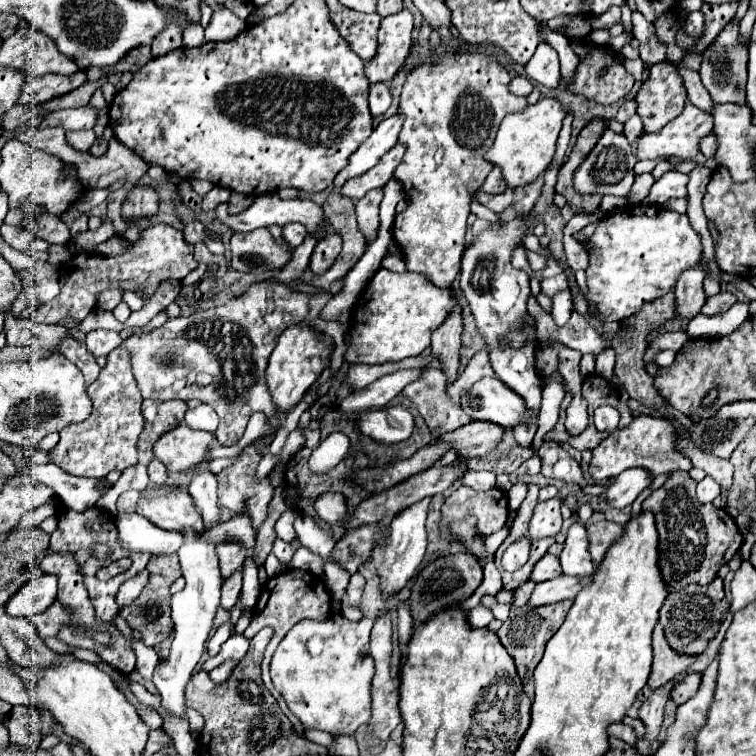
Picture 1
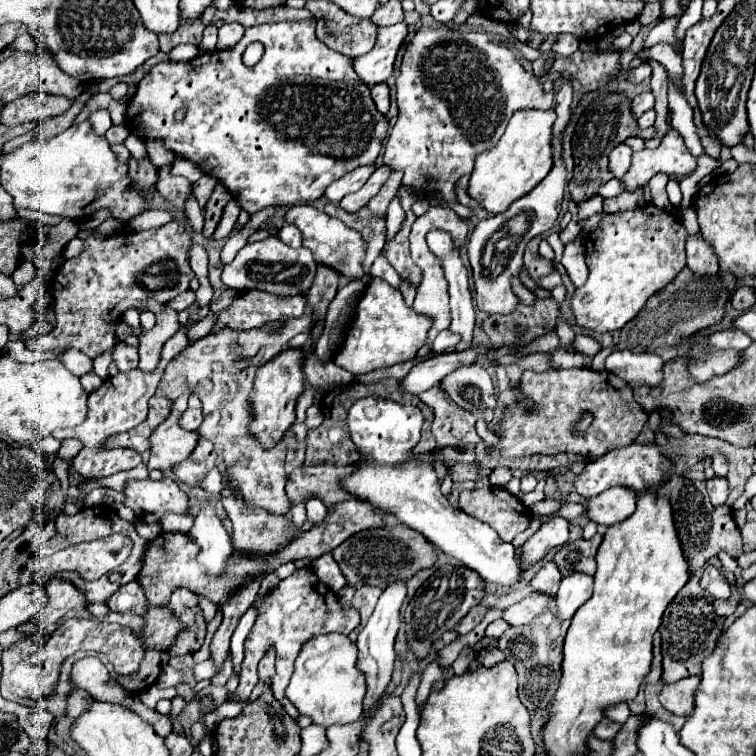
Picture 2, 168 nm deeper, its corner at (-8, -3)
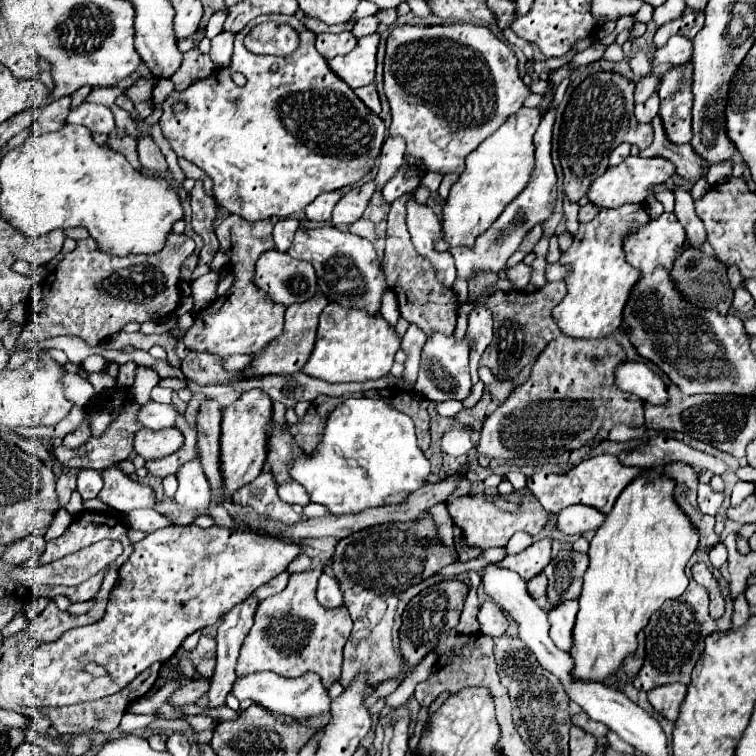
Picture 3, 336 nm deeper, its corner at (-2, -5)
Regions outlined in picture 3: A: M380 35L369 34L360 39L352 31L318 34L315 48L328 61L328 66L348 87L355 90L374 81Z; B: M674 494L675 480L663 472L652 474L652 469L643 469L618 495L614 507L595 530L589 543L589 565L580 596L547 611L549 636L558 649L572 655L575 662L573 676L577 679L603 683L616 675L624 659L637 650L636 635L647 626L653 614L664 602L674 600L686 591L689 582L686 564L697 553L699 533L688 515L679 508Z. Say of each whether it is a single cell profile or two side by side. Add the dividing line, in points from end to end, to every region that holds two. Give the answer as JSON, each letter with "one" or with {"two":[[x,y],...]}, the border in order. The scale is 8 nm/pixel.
{"A":{"two":[[358,39],[354,47],[345,54],[336,55],[327,60]]},"B":{"two":[[577,600],[578,609],[572,628],[572,647],[569,653]]}}

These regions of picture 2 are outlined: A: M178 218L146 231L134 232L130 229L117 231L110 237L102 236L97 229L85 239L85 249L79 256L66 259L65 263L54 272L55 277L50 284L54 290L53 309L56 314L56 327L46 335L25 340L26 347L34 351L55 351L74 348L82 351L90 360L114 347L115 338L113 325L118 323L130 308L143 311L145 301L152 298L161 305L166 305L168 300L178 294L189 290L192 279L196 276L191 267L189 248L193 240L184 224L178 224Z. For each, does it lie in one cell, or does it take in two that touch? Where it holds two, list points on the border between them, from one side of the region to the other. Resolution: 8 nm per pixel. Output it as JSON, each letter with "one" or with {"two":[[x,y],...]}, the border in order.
{"A":"one"}

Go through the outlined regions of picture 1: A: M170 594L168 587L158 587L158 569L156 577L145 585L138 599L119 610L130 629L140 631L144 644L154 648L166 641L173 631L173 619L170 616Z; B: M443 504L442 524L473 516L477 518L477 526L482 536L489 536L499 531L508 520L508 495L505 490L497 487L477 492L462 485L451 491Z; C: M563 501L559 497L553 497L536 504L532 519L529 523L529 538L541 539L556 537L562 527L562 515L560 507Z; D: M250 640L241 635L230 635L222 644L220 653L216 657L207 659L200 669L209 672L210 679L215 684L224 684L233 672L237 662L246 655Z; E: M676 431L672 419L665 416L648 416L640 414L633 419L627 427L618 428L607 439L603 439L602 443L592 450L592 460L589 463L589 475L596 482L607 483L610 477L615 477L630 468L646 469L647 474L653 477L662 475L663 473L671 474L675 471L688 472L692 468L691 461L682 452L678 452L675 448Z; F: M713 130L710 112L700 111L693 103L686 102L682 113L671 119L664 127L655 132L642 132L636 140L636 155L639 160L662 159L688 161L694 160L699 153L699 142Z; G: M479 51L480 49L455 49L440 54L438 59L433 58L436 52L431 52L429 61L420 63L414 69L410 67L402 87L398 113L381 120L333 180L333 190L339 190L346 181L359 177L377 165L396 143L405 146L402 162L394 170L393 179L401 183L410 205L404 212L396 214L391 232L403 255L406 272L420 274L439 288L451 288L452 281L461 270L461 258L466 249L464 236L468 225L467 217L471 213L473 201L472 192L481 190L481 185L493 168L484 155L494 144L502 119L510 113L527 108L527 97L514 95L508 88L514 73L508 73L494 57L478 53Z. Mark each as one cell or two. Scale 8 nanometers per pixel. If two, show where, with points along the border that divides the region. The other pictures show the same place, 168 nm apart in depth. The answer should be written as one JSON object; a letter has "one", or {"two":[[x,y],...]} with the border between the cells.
{"A":"one","B":"one","C":"one","D":{"two":[[237,661],[234,659],[225,660],[209,672]]},"E":"one","F":"one","G":{"two":[[397,113],[402,117],[401,126],[397,134],[399,141]]}}

